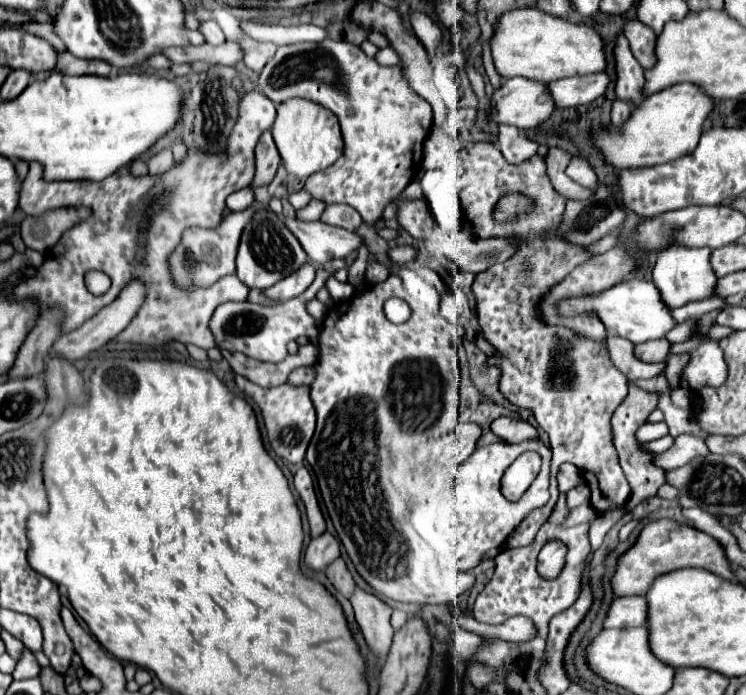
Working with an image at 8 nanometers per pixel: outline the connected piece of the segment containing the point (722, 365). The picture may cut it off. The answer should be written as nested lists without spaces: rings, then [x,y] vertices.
[[[704,341],[690,355],[692,359],[684,371],[688,391],[698,391],[702,387],[722,387],[726,383],[728,365],[724,359],[724,351],[716,343]]]

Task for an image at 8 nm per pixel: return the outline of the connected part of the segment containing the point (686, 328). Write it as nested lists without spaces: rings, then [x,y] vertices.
[[[690,318],[684,323],[679,324],[672,330],[670,330],[666,335],[666,339],[668,339],[671,344],[685,342],[690,338],[690,335],[694,330],[695,326],[695,318]]]

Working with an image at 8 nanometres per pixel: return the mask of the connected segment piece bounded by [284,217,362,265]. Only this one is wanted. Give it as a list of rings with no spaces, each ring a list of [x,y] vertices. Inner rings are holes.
[[[284,219],[284,225],[300,241],[312,263],[324,265],[334,257],[346,257],[356,251],[362,239],[354,231],[326,225],[322,221],[310,223],[300,219]]]

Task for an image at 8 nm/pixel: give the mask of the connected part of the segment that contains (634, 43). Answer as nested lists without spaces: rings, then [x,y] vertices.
[[[638,19],[626,23],[624,27],[624,37],[630,43],[632,55],[638,59],[642,69],[652,69],[656,65],[656,35],[650,27],[644,27]]]

